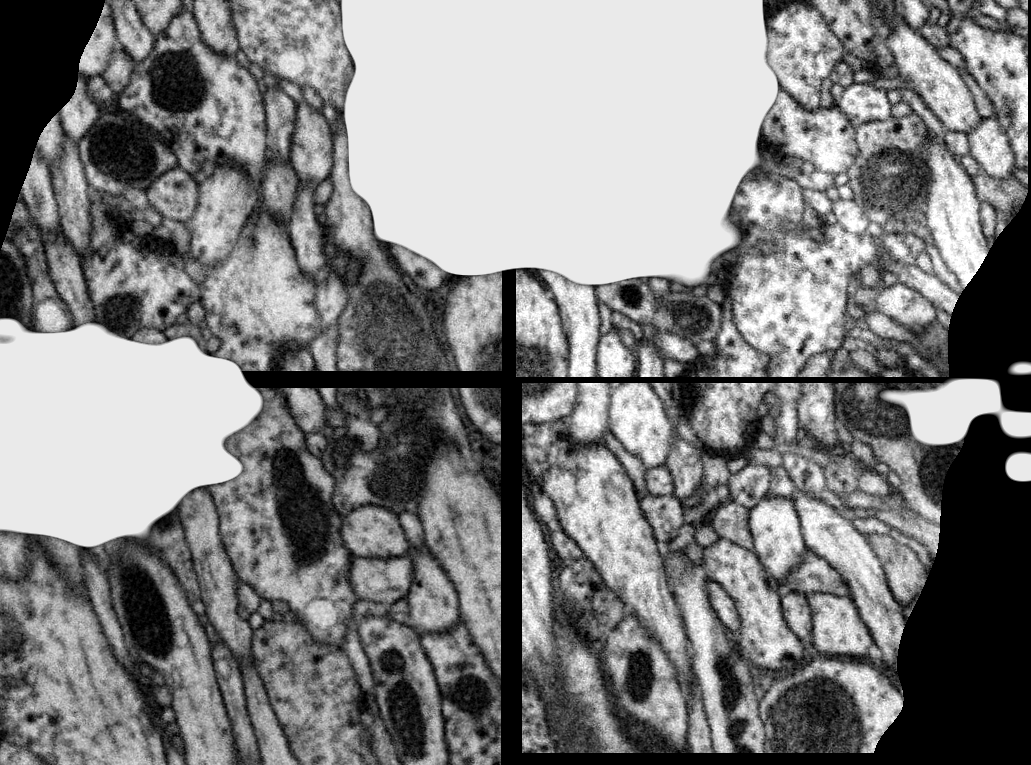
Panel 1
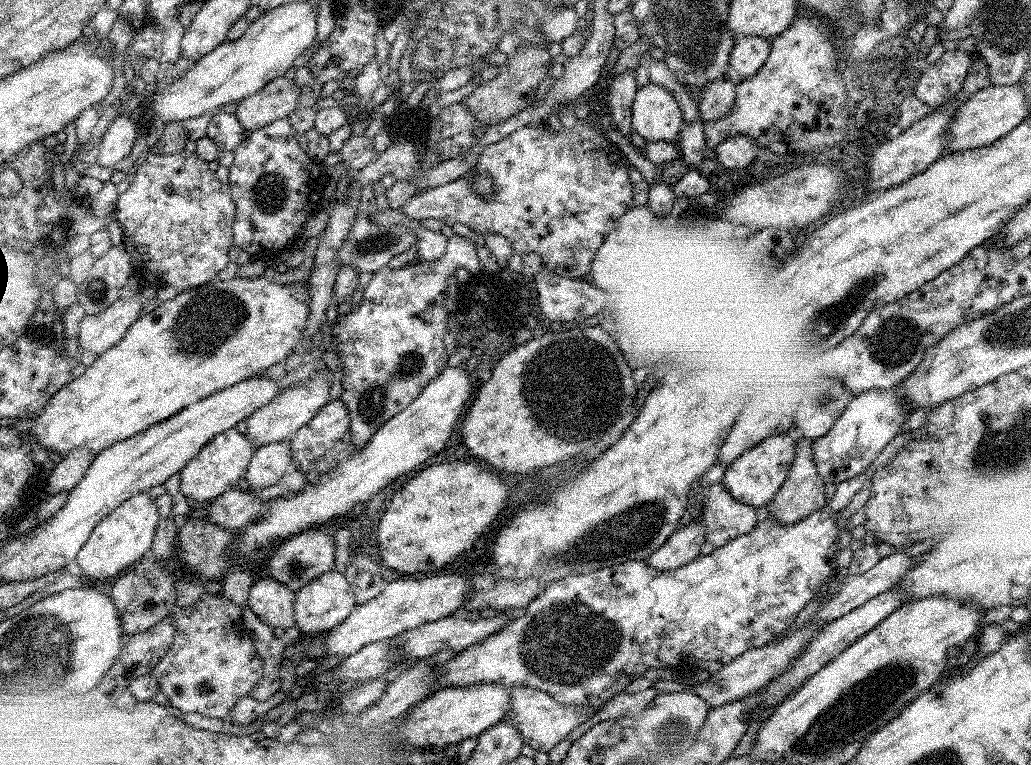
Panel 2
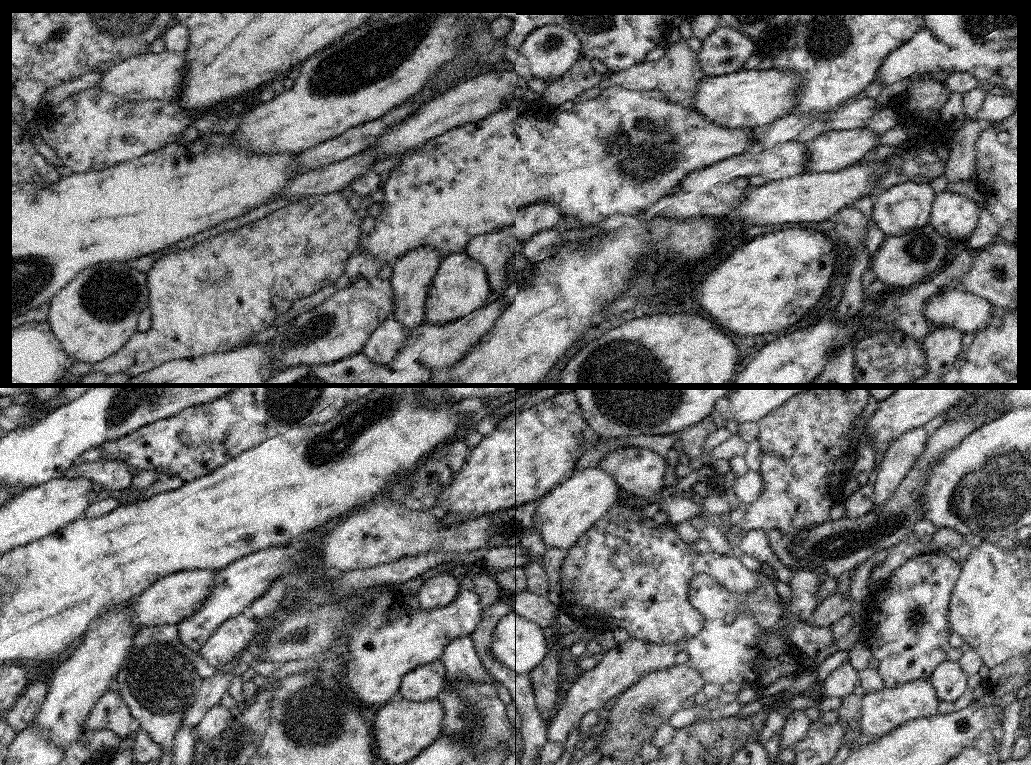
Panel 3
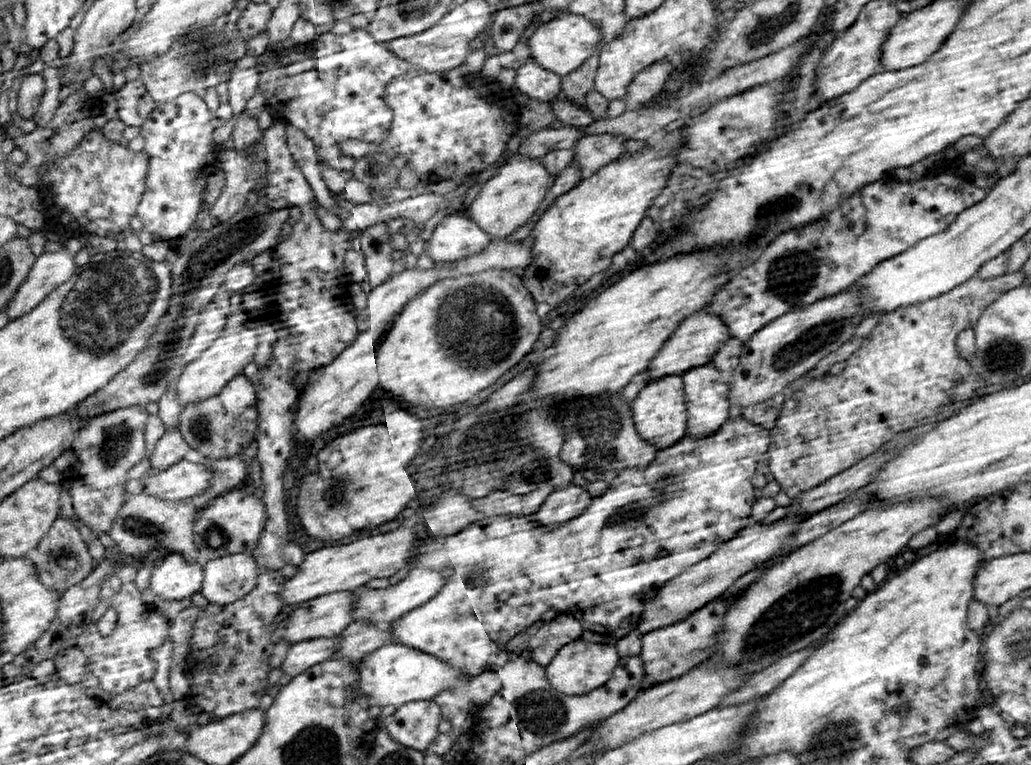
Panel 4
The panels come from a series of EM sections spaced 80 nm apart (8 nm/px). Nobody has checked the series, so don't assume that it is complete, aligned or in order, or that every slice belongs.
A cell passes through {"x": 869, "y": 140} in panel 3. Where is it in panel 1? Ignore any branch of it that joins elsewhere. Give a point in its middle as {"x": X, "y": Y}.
{"x": 310, "y": 154}

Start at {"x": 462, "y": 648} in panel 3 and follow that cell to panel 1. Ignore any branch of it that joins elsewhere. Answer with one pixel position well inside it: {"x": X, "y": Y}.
{"x": 813, "y": 575}

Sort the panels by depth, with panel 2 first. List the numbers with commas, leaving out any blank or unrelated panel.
2, 3, 4, 1

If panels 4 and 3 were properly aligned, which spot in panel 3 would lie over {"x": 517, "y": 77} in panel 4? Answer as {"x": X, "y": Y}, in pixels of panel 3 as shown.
{"x": 559, "y": 621}

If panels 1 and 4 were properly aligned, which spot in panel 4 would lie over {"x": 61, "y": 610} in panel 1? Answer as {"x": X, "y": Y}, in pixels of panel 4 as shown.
{"x": 827, "y": 689}

